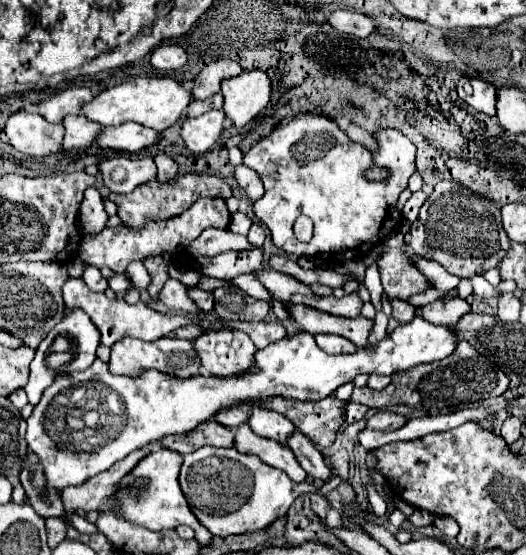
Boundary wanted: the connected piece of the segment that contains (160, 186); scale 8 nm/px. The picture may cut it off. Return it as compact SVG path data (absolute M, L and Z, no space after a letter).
M183 174L183 176L177 176L173 182L149 180L149 182L141 184L139 188L135 188L131 194L109 194L109 200L117 204L117 216L121 218L121 222L125 222L127 226L141 226L145 222L145 218L151 218L151 220L173 218L175 214L185 212L197 198L223 198L223 200L227 200L229 196L231 196L231 188L219 176Z

